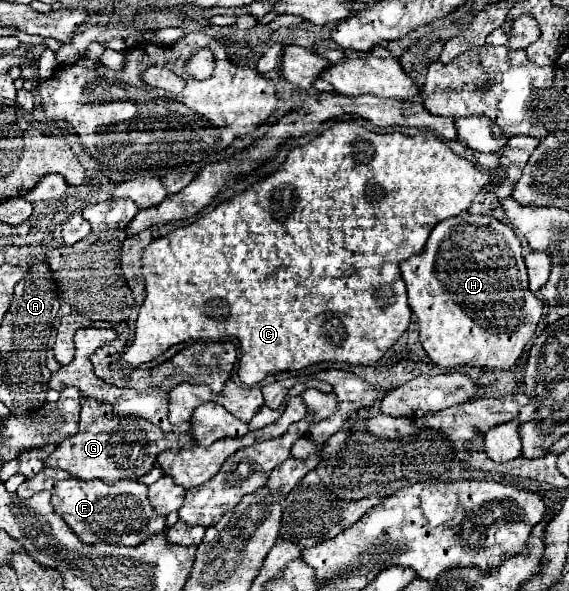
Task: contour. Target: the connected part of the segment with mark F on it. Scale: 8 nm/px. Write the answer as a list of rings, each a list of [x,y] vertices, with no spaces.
[[[44,467],[34,479],[26,479],[18,487],[18,497],[28,499],[38,491],[48,489],[52,493],[52,505],[58,515],[70,525],[70,529],[84,541],[84,543],[122,543],[136,547],[148,539],[148,535],[158,535],[166,531],[164,517],[158,517],[148,503],[146,485],[140,481],[122,479],[118,483],[104,483],[100,479],[80,481],[74,477],[64,479],[64,471],[56,467]]]

